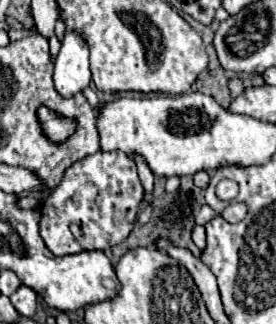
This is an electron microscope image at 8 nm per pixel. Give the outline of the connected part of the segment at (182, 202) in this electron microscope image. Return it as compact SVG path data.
M184 176L180 190L176 194L168 194L164 192L162 196L152 200L152 218L146 226L136 226L134 232L128 236L126 246L148 246L150 240L154 240L156 236L160 236L160 232L164 232L164 236L172 236L172 240L176 240L176 244L184 244L184 248L192 250L196 256L200 256L198 246L192 242L192 228L194 228L194 214L192 214L192 200L194 200L194 182L192 176Z

